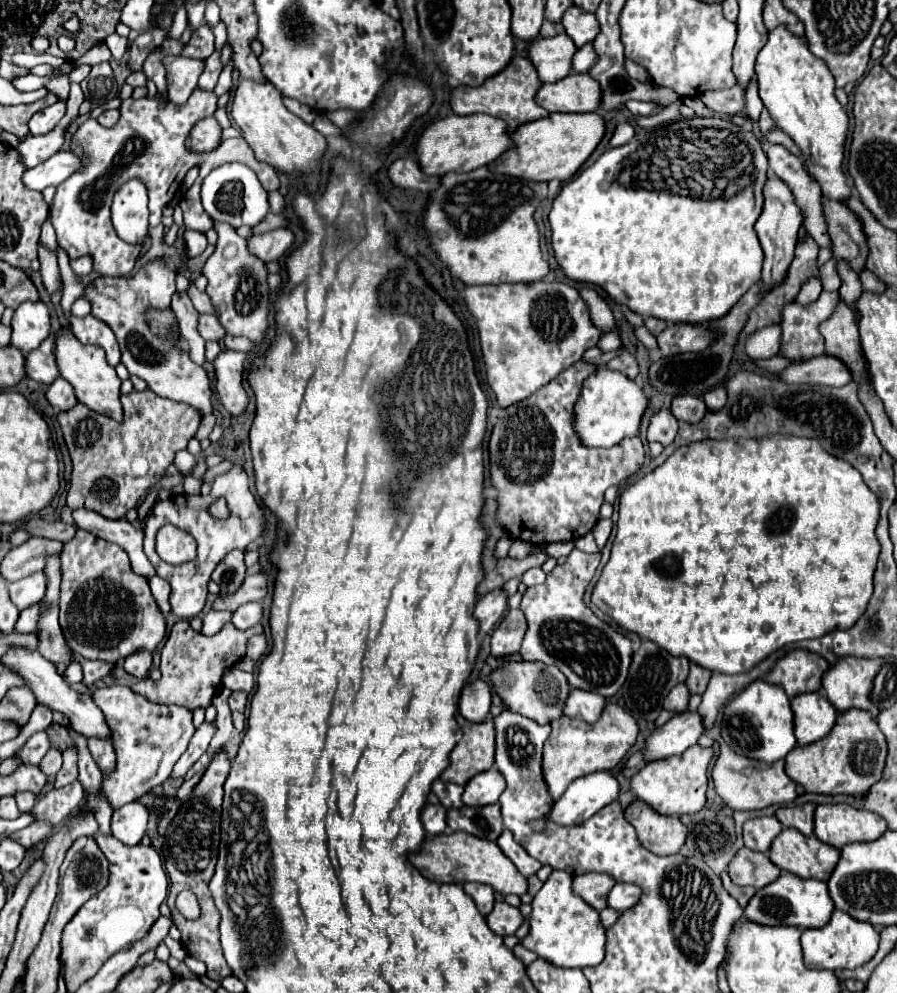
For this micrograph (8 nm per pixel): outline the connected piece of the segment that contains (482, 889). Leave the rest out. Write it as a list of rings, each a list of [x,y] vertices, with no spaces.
[[[463,883],[463,891],[475,901],[477,909],[481,911],[481,915],[487,915],[493,909],[493,901],[495,901],[495,893],[489,885],[481,885],[481,883]]]

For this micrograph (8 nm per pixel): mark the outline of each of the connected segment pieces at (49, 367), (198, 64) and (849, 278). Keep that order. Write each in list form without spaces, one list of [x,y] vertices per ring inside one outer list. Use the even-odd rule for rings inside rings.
[[[53,337],[45,339],[41,347],[33,349],[25,357],[25,373],[29,379],[39,383],[53,383],[59,377],[55,355],[53,355]]]
[[[163,57],[163,65],[167,69],[167,97],[169,101],[181,105],[189,99],[191,91],[197,87],[197,79],[203,73],[205,63],[201,59],[185,59],[185,57]]]
[[[839,263],[839,275],[843,279],[843,285],[839,289],[839,295],[841,299],[845,301],[845,305],[855,311],[855,323],[859,323],[859,311],[855,307],[855,301],[861,297],[861,283],[859,283],[859,277],[849,271],[849,267],[845,263]]]

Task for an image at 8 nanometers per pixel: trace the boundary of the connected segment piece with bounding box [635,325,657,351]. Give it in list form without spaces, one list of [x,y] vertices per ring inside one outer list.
[[[641,325],[641,327],[635,327],[635,337],[647,347],[647,349],[651,349],[651,351],[655,351],[657,349],[657,341],[655,341],[655,337]]]

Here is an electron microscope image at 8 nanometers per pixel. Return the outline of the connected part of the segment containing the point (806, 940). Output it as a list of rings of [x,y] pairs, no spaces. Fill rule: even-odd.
[[[835,909],[831,913],[831,919],[821,929],[803,929],[801,935],[805,965],[809,969],[855,969],[863,963],[867,963],[879,947],[879,933],[873,929],[871,923],[857,921],[851,915]]]

